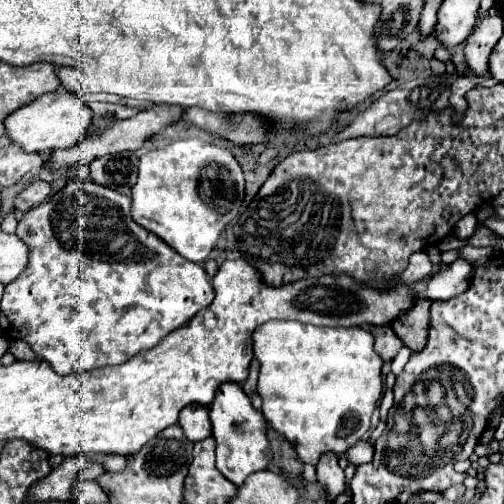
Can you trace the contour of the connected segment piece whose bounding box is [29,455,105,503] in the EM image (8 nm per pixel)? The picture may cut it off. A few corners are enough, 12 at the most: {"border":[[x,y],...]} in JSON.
{"border":[[87,457],[65,461],[29,491],[31,501],[75,503],[81,479],[97,481],[105,467]]}

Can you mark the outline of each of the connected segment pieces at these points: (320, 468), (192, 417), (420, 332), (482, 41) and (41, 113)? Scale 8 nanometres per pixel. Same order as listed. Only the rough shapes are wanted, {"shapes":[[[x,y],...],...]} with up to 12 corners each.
{"shapes":[[[331,451],[321,455],[319,485],[333,501],[345,491],[343,469]],[[187,405],[179,425],[193,443],[211,437],[209,407]],[[429,299],[393,321],[393,331],[413,351],[421,351],[429,335]],[[483,17],[465,41],[467,65],[477,77],[503,35],[503,17]],[[69,91],[45,93],[5,119],[23,151],[73,147],[91,109]]]}

